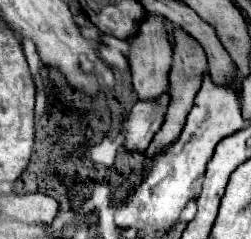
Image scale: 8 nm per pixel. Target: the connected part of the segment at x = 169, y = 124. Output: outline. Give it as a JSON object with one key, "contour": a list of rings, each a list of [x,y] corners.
{"contour":[[[180,28],[174,30],[174,56],[172,56],[172,70],[170,70],[170,104],[168,104],[162,128],[152,138],[152,142],[146,150],[148,160],[152,160],[152,156],[162,152],[164,148],[168,148],[180,136],[184,122],[186,122],[186,116],[192,108],[194,96],[198,94],[198,90],[202,86],[202,78],[206,72],[208,72],[208,62],[206,62],[206,54],[204,54],[202,46],[192,36],[188,36],[184,30],[180,30]]]}

